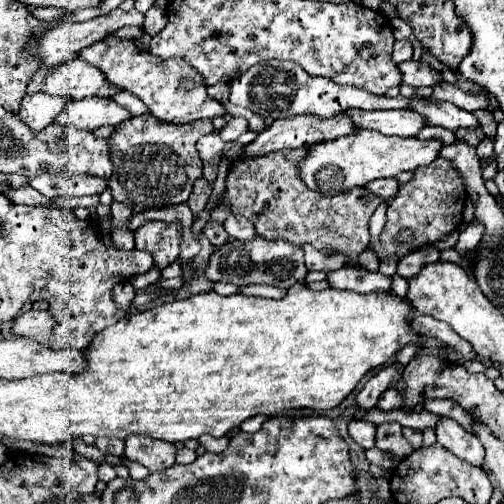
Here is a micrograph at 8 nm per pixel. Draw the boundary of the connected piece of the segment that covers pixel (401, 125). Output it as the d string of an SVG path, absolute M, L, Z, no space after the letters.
M346 110L350 118L354 118L358 128L368 128L368 130L378 130L382 134L392 134L392 136L418 136L418 132L426 126L426 120L418 116L418 112L410 110Z

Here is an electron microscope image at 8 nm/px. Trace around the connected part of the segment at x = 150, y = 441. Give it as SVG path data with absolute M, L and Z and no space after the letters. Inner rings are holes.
M128 436L124 456L146 466L150 472L162 472L174 464L176 446L150 436Z

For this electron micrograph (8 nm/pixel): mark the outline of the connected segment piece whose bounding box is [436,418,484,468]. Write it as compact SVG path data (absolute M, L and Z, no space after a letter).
M440 418L438 426L436 426L436 436L438 436L438 442L446 450L450 450L454 456L466 460L472 466L482 468L482 464L484 464L484 446L482 446L482 442L476 440L476 436L462 430L454 420Z

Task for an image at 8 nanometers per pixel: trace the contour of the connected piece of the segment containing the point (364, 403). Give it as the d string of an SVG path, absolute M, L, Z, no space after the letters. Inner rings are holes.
M392 364L392 366L384 368L384 370L376 372L376 374L364 384L364 388L358 392L358 396L356 396L356 406L358 406L360 410L370 410L370 408L374 408L376 402L378 402L378 398L380 398L380 394L390 386L390 380L392 380L398 372L400 372L400 366L398 366L398 364Z

